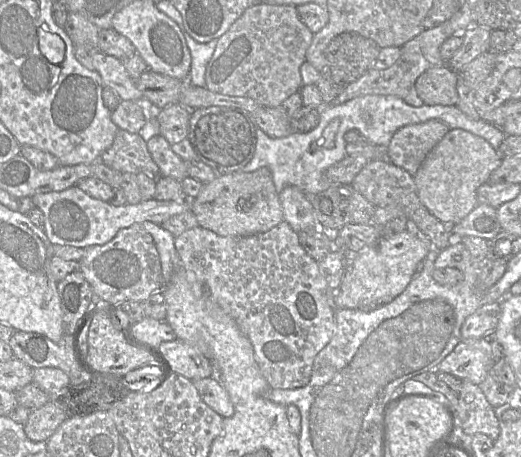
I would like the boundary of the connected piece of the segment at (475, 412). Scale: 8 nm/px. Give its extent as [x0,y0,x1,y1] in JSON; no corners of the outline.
[454,380,500,441]

